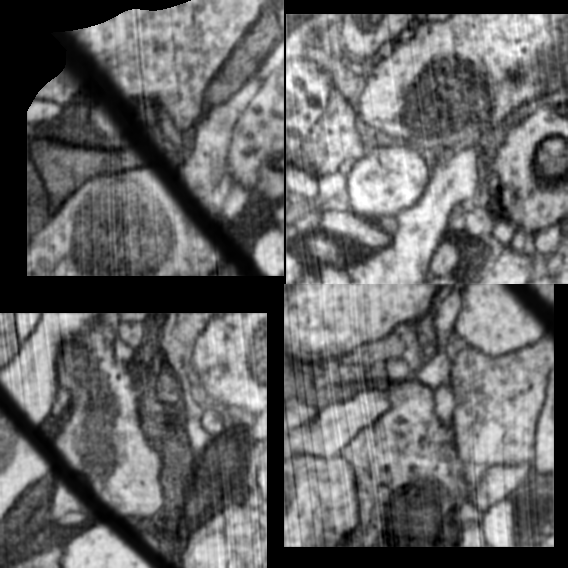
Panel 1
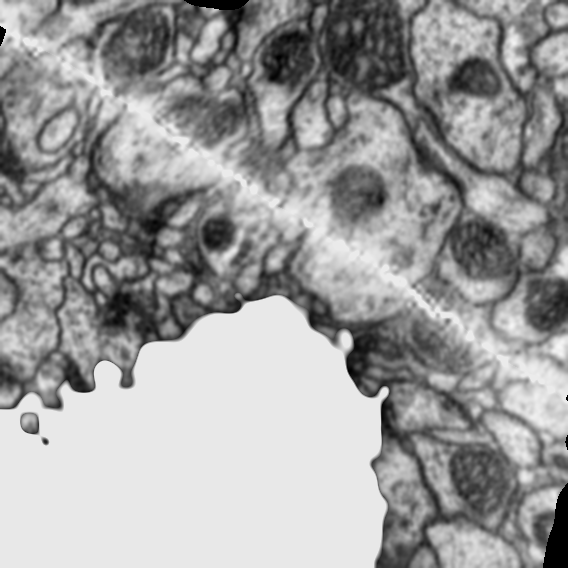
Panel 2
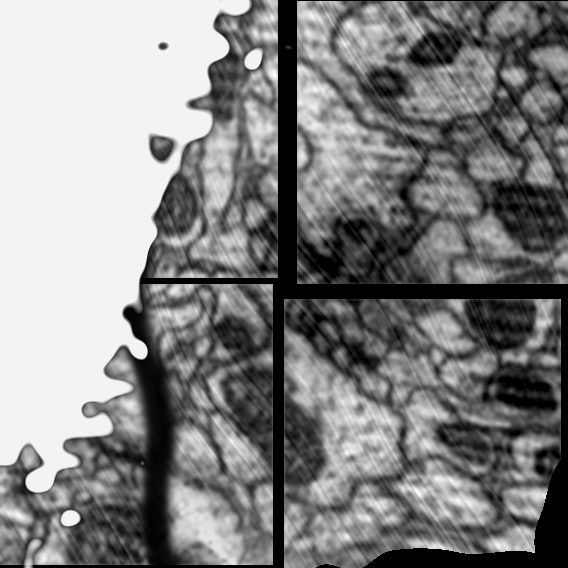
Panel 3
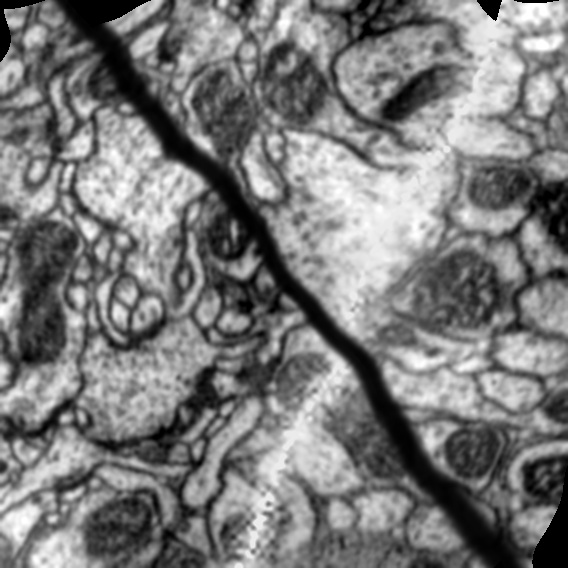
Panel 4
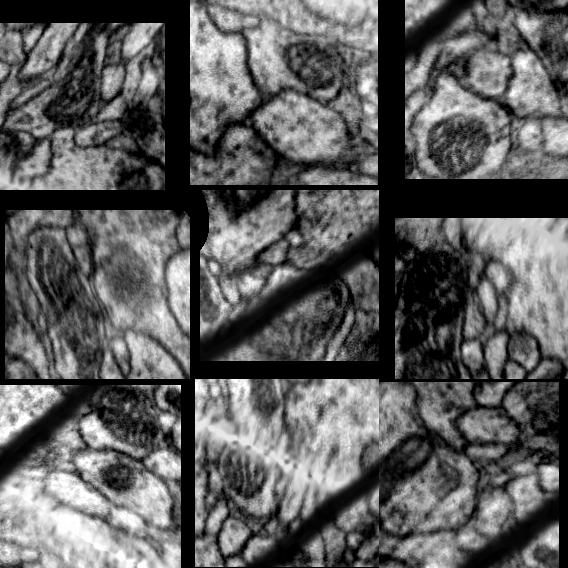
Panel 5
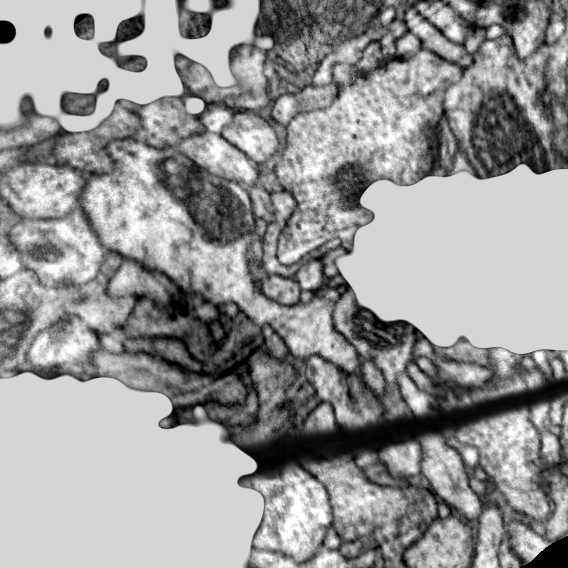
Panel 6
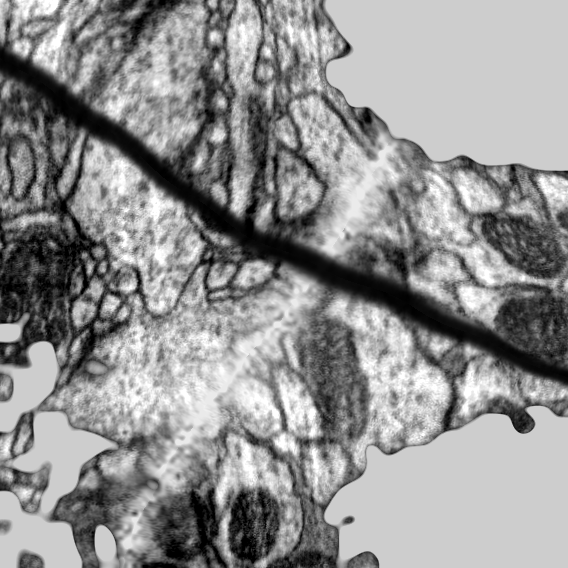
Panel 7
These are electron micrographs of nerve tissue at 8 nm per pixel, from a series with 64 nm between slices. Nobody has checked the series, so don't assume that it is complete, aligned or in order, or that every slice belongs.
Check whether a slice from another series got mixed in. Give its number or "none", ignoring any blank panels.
1

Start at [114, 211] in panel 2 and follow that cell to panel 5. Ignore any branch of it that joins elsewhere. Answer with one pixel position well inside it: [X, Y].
[489, 300]

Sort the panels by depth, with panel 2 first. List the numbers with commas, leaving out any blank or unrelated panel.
2, 4, 5, 3, 7, 6

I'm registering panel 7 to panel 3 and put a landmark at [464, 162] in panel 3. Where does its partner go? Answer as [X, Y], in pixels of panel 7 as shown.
[460, 194]

